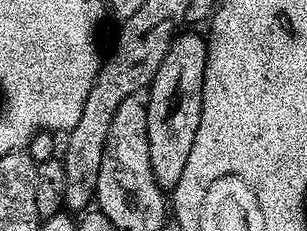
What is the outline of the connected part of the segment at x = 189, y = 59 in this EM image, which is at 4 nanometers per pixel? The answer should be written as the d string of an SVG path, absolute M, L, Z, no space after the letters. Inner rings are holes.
M196 48L169 50L146 92L150 170L154 170L158 186L165 190L176 187L178 178L182 178L182 169L190 162L190 150L194 150L194 134L198 134L198 122L202 118L202 86L207 57L207 51L200 49L199 52Z

